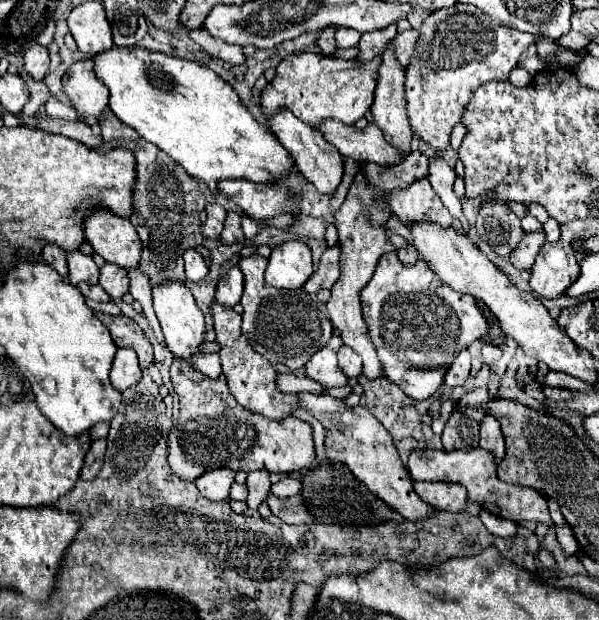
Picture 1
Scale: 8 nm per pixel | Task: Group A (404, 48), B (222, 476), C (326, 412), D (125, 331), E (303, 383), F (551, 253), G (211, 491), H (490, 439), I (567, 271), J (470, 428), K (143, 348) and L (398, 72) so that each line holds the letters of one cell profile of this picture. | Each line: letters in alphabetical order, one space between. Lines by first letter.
A
B G
C
D K
E
F I
H
J
L

